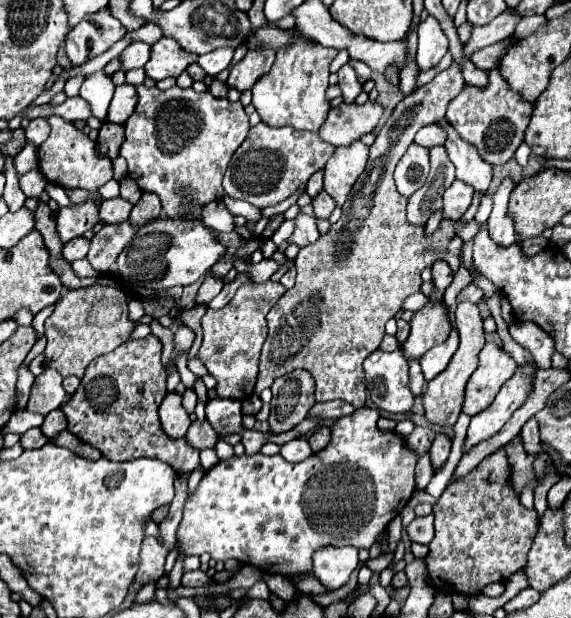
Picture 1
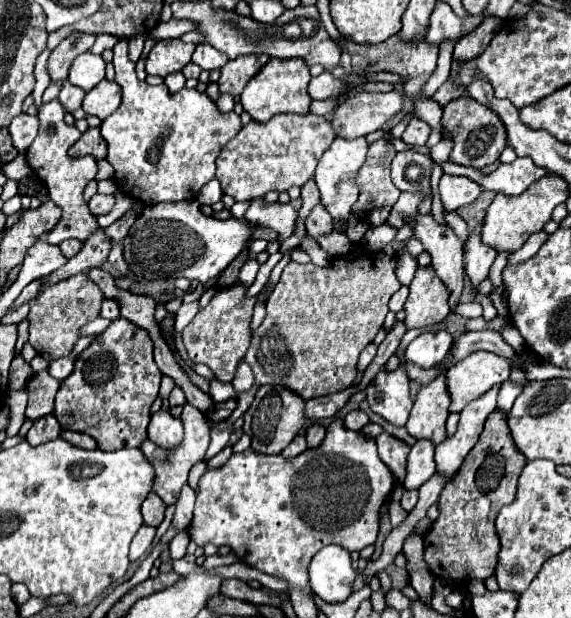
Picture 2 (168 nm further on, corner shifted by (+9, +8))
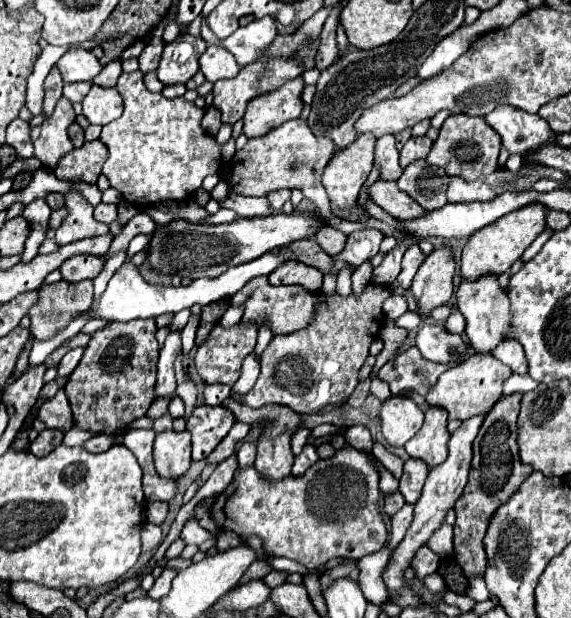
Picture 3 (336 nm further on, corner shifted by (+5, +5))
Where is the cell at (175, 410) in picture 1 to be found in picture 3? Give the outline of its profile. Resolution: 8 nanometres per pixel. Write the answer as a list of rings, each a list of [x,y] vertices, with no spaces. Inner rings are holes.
[[[173,429],[157,433],[153,445],[153,457],[155,457],[155,469],[161,477],[181,477],[191,465],[191,435],[187,435],[187,431],[177,433]]]

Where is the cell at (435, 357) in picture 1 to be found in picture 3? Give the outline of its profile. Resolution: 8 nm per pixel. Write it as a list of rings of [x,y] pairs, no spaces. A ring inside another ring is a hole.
[[[423,325],[417,333],[417,349],[433,363],[457,361],[465,353],[461,335],[453,335],[441,325]]]

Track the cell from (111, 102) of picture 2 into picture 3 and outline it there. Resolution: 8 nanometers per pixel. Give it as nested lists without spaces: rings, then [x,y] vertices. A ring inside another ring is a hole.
[[[93,85],[83,99],[83,115],[93,125],[107,125],[119,119],[123,113],[123,99],[117,89],[105,89]]]

